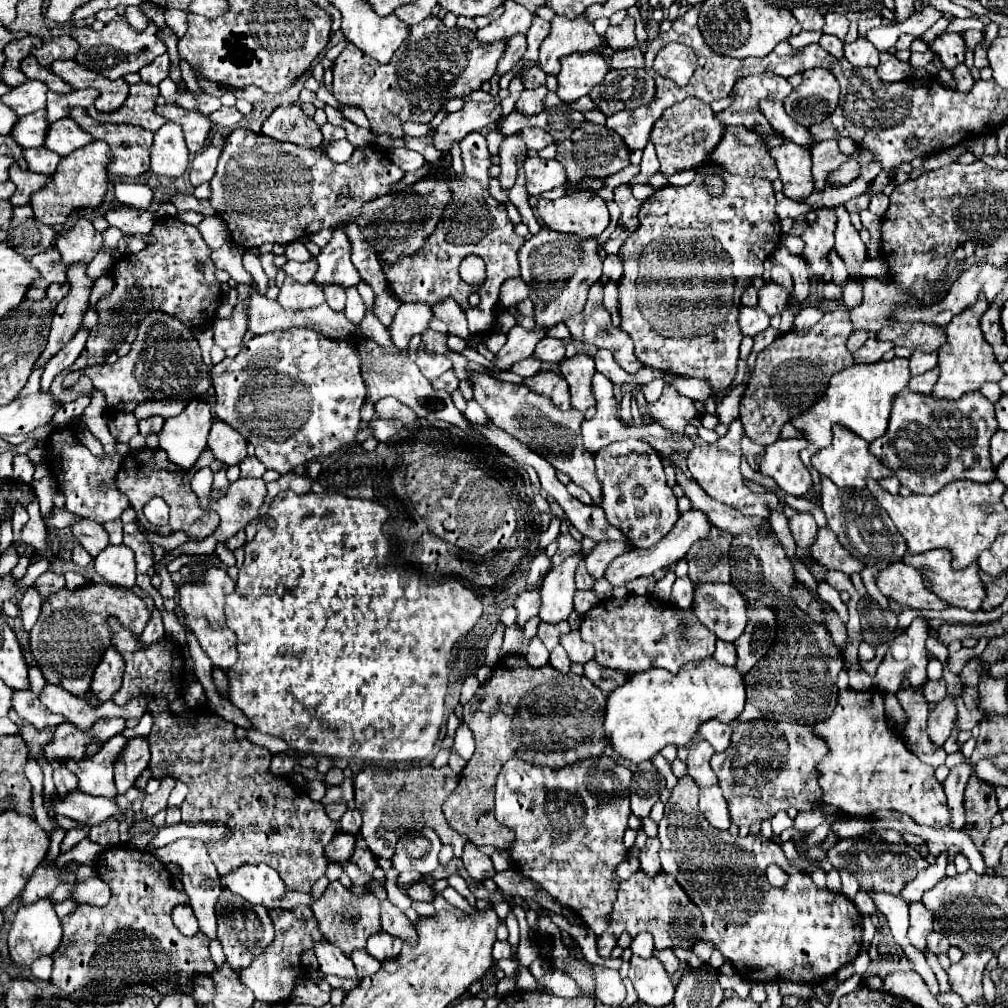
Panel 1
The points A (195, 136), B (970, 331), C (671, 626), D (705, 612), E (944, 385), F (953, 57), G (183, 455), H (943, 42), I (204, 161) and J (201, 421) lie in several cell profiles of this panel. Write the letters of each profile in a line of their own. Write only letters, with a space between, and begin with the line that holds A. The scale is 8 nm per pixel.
A
B E
C
D
F H
G J
I

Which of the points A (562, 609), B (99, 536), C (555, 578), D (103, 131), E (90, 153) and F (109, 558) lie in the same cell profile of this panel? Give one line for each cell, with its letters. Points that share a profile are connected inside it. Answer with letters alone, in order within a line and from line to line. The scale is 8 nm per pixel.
A C
B
D
E
F

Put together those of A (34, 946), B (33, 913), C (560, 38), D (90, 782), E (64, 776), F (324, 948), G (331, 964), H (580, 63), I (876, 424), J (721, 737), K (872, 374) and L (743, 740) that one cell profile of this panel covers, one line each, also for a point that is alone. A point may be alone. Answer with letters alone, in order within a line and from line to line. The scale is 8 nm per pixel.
A B
C
D
E
F G
H
I K
J
L

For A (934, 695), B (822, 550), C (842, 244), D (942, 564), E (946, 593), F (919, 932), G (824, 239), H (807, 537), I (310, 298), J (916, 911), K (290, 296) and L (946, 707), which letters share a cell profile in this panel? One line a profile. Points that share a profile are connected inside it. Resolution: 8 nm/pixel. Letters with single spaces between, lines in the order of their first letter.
A
B
C
D E
F J
G
H
I K
L

